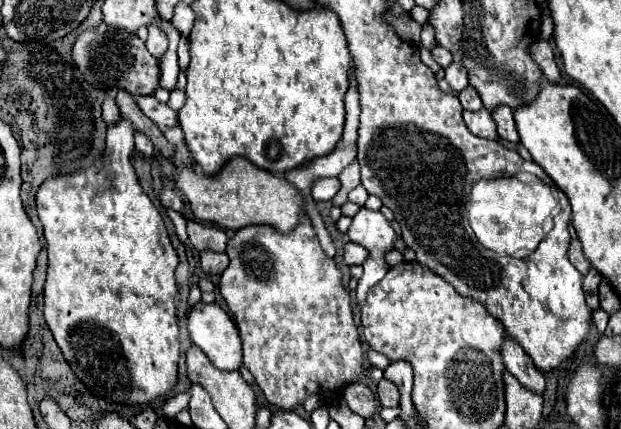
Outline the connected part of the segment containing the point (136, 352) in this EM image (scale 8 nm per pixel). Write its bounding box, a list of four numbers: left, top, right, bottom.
[36,119,180,405]

